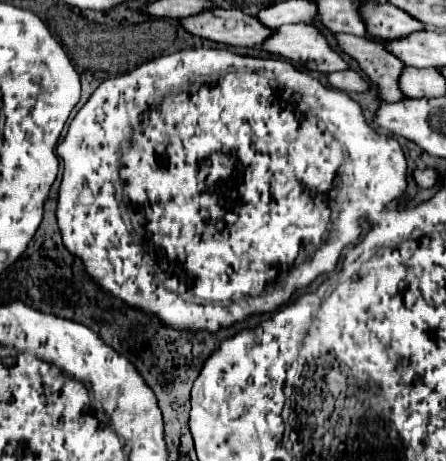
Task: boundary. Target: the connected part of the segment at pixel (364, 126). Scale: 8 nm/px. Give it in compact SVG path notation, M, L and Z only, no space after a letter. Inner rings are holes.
M210 47L182 49L178 53L148 61L124 75L104 79L98 85L98 89L90 95L86 105L72 119L64 141L56 147L56 153L64 161L64 175L58 189L56 219L66 251L82 261L86 275L104 293L120 299L128 307L144 311L148 317L156 317L160 325L168 329L186 331L186 333L196 333L196 331L216 333L224 327L246 321L252 315L270 313L280 305L284 305L298 289L308 287L318 275L334 271L340 259L340 251L348 243L352 243L350 227L356 227L356 239L358 239L360 237L358 219L382 211L390 201L402 197L406 191L406 169L408 169L406 157L398 141L370 127L360 103L356 103L348 93L340 89L324 87L316 77L312 77L310 73L296 71L294 65L288 61L236 55L230 53L228 49L210 49ZM84 187L88 187L94 193L92 205L80 205L78 201L78 195Z

